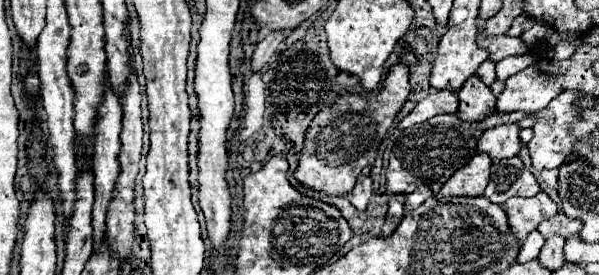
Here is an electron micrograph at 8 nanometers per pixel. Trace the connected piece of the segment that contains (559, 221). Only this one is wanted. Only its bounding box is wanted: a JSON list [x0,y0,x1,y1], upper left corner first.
[538,213,582,239]

